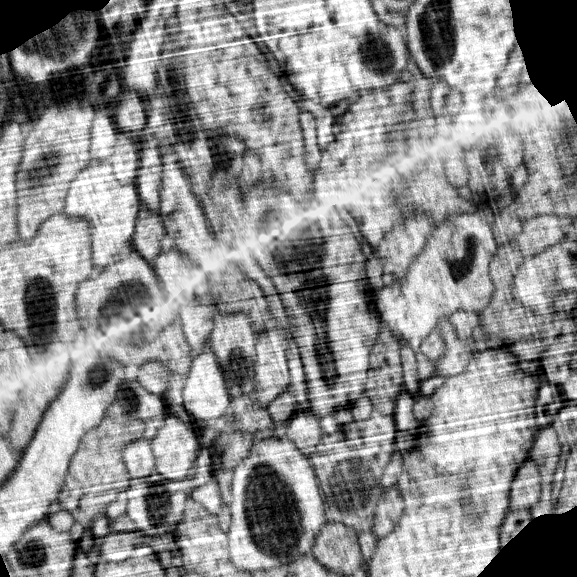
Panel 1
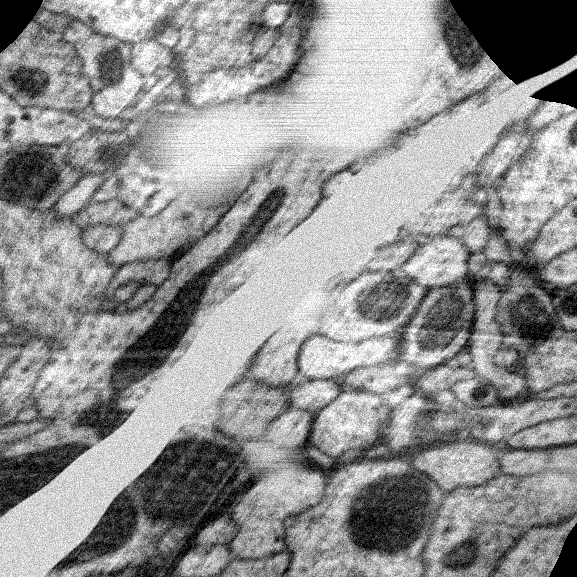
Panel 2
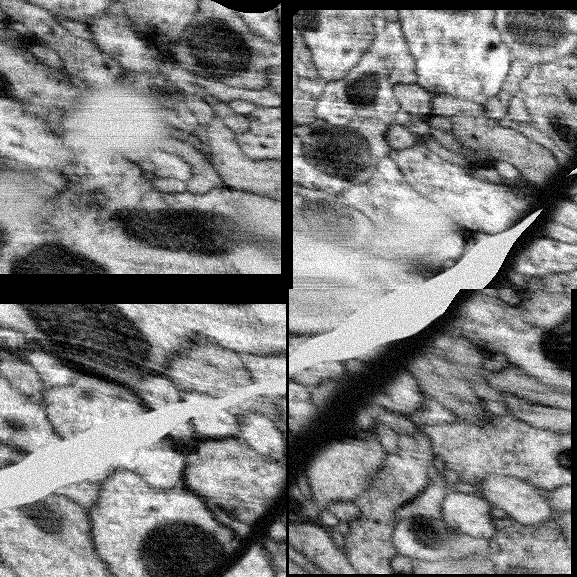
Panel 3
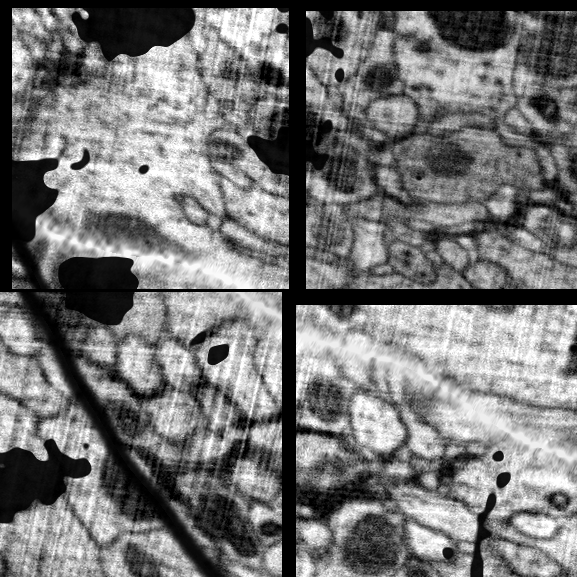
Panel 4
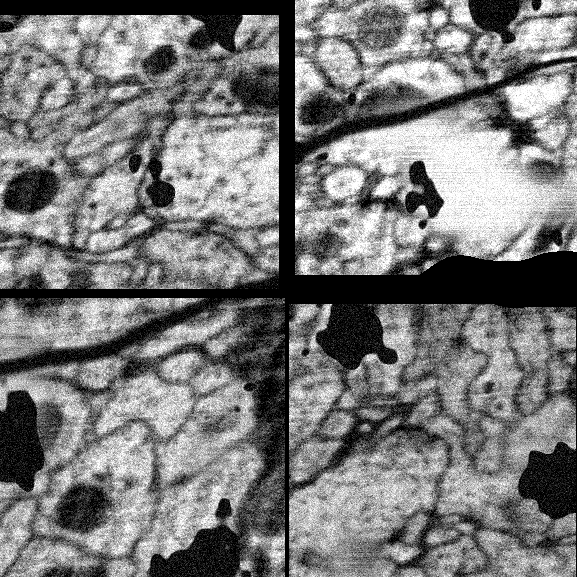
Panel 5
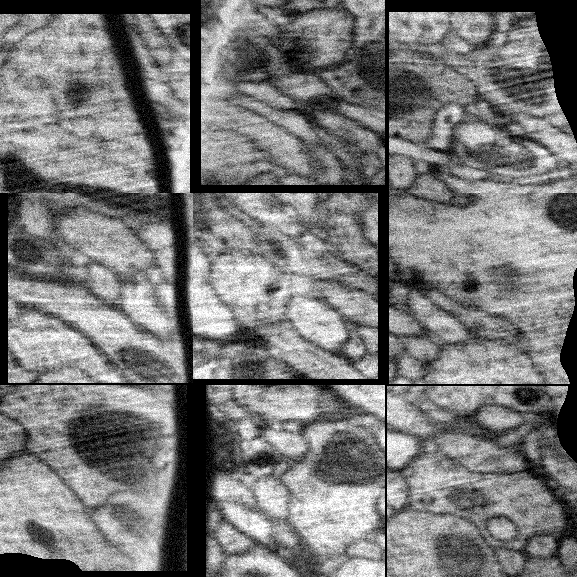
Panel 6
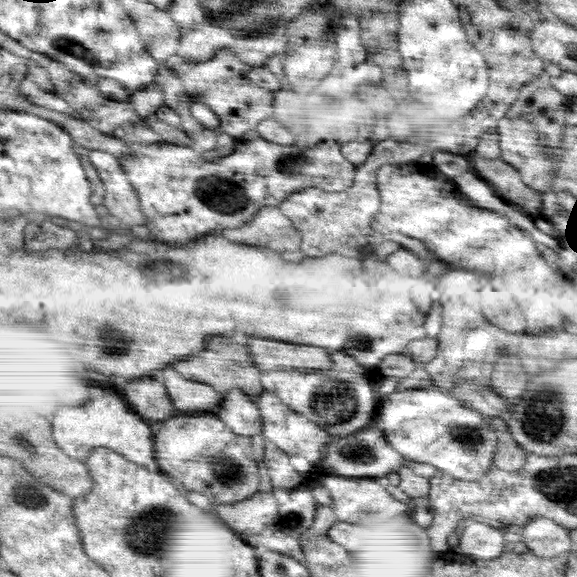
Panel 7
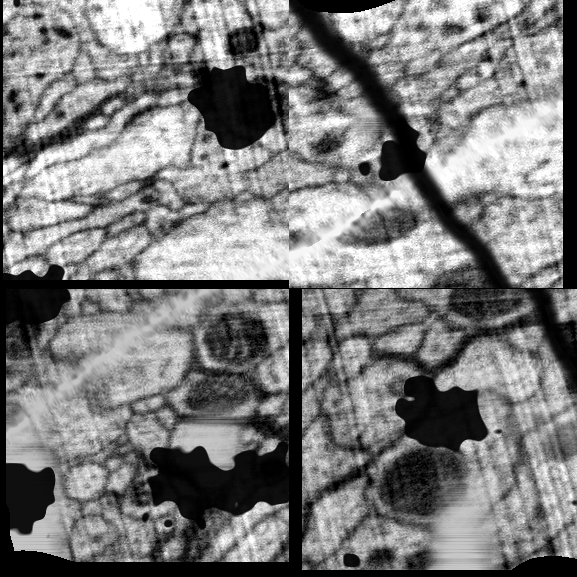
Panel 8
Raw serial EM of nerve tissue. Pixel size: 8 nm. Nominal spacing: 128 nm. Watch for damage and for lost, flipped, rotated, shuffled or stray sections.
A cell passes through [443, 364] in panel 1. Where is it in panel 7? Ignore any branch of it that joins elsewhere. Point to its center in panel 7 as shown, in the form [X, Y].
[330, 223]

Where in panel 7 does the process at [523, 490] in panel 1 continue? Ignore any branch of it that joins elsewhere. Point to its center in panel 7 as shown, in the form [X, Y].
[506, 179]

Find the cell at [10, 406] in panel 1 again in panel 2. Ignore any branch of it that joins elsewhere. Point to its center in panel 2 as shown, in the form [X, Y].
[477, 524]

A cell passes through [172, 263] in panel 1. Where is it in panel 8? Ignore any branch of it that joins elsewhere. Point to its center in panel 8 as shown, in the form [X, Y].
[404, 342]

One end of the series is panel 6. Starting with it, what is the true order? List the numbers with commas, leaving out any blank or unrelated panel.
6, 4, 2, 3, 8, 7, 5, 1

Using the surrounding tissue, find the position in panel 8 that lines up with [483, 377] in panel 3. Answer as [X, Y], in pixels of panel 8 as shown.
[87, 340]

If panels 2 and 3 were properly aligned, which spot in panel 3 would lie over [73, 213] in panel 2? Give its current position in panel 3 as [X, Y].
[212, 97]

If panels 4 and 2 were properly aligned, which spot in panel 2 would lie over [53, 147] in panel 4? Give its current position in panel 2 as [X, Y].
[24, 387]

